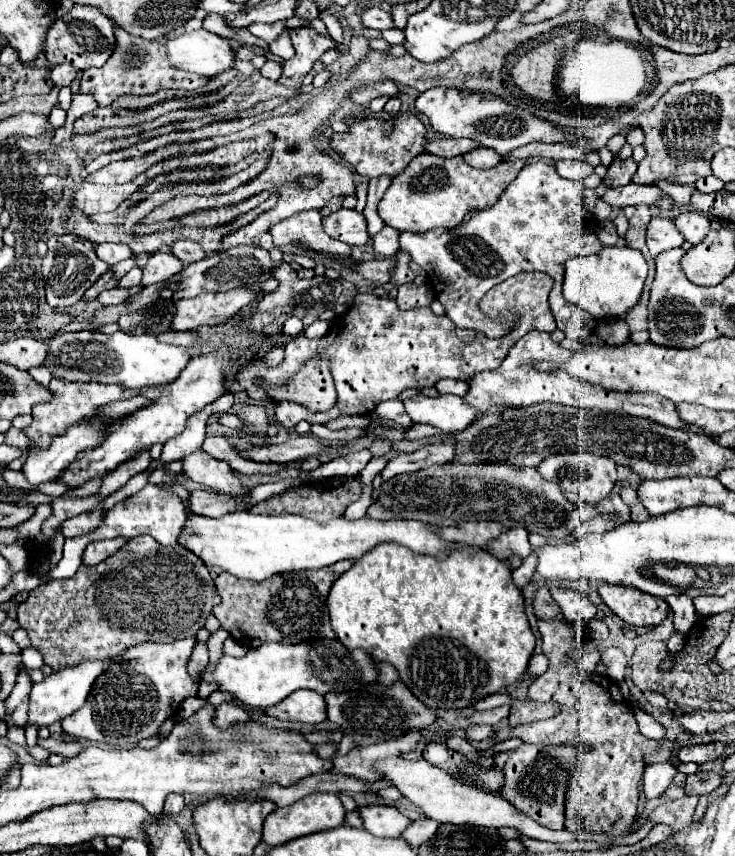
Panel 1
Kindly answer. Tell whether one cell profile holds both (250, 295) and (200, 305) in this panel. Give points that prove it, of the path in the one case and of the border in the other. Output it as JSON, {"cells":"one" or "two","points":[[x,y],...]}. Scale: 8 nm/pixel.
{"cells":"one","points":[[225,300]]}

